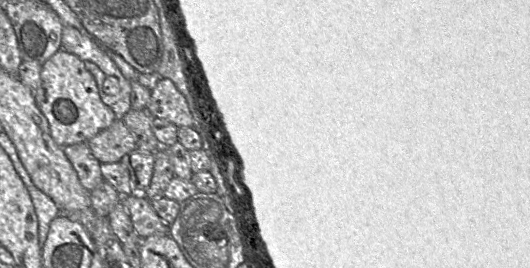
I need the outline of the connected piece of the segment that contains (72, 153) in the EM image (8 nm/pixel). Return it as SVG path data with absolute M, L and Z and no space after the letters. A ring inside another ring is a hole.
M88 142L72 144L63 148L65 155L77 172L82 186L89 192L93 191L103 180L100 165L95 158Z

